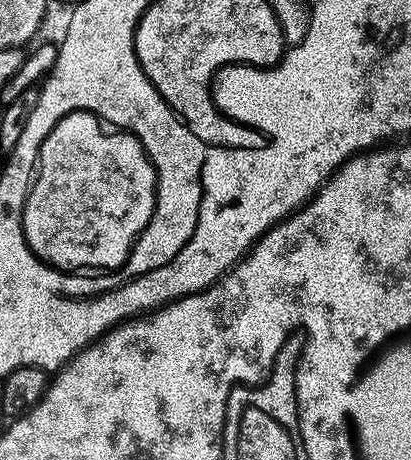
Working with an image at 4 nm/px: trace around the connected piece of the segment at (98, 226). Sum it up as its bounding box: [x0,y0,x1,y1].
[22,110,157,271]

